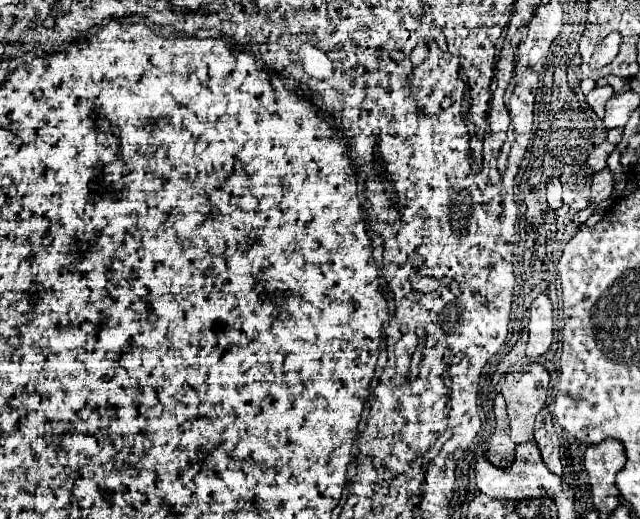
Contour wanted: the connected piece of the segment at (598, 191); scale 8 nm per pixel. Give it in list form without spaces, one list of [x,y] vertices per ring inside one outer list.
[[[608,167],[594,173],[594,177],[592,177],[592,199],[590,199],[592,207],[596,207],[600,201],[608,199],[612,189],[614,189],[614,175]]]

